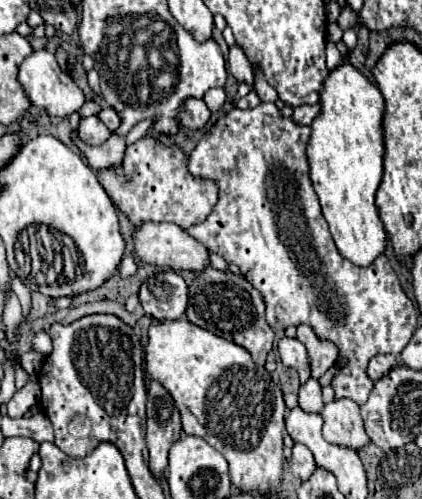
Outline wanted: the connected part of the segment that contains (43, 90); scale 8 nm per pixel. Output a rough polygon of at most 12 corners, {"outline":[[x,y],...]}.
{"outline":[[35,50],[19,66],[33,106],[69,118],[85,94],[55,54]]}

